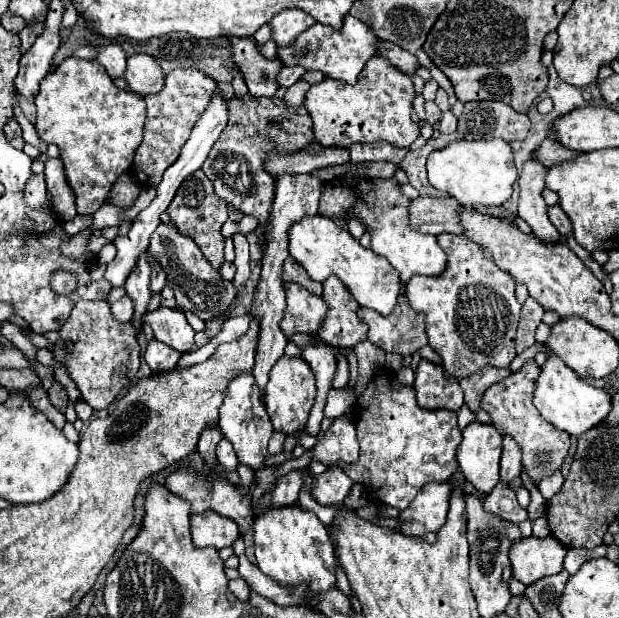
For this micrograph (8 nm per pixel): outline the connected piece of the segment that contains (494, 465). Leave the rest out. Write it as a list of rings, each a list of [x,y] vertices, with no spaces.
[[[471,422],[463,430],[463,442],[457,450],[457,462],[463,476],[479,490],[489,494],[499,482],[499,460],[503,436],[493,424]]]

